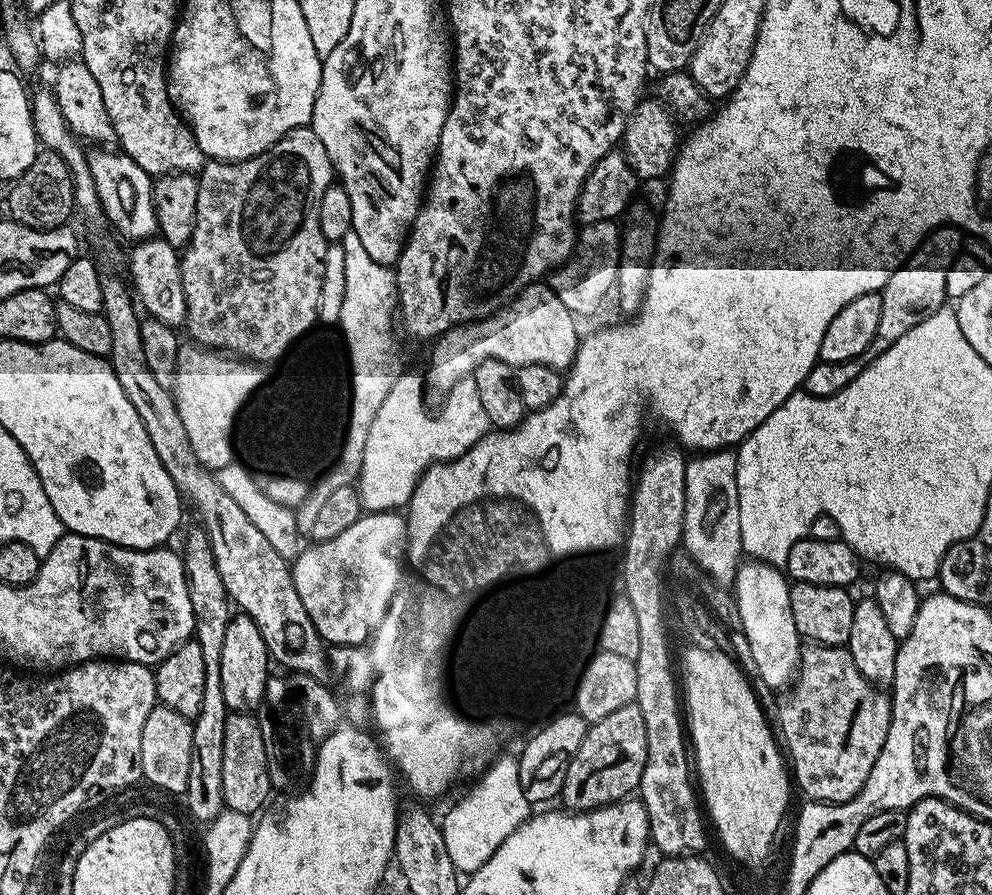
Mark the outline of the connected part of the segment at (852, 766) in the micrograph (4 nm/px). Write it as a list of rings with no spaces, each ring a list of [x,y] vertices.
[[[809,643],[800,653],[798,675],[788,694],[788,701],[780,708],[779,735],[794,773],[795,787],[797,784],[812,802],[844,804],[852,800],[858,790],[862,790],[866,778],[870,778],[870,770],[874,770],[874,762],[886,742],[892,717],[889,693],[872,684],[860,673],[854,664],[854,658],[850,658],[847,647]]]

